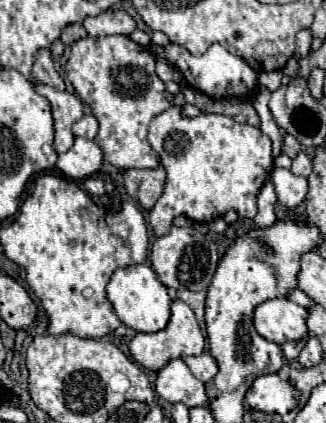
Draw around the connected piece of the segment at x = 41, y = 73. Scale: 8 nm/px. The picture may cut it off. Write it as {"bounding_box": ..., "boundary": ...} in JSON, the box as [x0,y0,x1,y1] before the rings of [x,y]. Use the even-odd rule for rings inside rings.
{"bounding_box":[32,50,64,90],"boundary":[[[38,50],[36,52],[36,60],[34,60],[34,66],[32,66],[32,76],[38,80],[38,82],[44,82],[44,84],[50,84],[58,90],[64,90],[64,80],[60,78],[60,74],[54,70],[54,64],[52,64],[52,58],[50,58],[50,50]]]}

